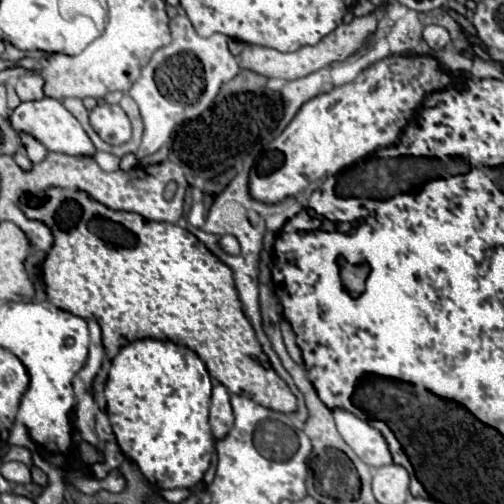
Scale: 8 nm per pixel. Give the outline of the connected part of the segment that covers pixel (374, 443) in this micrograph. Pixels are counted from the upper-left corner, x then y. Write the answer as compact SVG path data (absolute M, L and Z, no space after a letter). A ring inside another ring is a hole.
M334 409L334 421L342 439L352 447L352 451L370 467L382 467L392 463L392 455L386 439L368 421L348 413L344 409Z

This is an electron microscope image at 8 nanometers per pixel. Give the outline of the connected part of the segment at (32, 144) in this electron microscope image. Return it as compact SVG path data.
M20 133L20 141L22 141L22 145L24 145L24 149L26 149L32 163L40 163L46 157L46 153L48 153L46 147L40 141L36 141L32 135Z

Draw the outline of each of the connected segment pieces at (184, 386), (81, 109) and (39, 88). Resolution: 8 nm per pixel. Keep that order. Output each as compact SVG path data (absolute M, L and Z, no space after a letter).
M140 339L112 359L104 397L116 441L156 489L192 489L210 467L214 453L208 425L210 391L212 381L200 357L172 341Z
M64 99L62 103L64 103L64 107L80 121L80 125L84 127L84 131L92 137L94 133L92 133L92 127L90 127L90 123L88 123L88 111L86 111L86 107L82 105L82 99Z
M36 73L20 77L16 83L16 93L22 101L38 101L44 99L44 79Z

